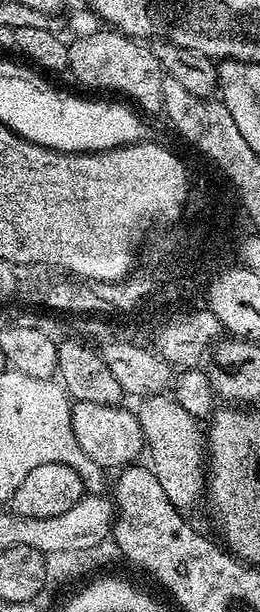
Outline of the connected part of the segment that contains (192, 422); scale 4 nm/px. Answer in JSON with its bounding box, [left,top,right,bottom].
[136,393,208,511]

